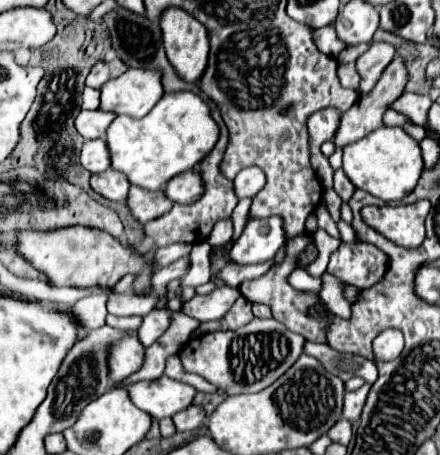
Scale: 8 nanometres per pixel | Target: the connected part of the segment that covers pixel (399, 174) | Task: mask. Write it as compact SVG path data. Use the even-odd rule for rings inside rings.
M382 126L372 134L364 136L362 140L348 144L344 148L342 162L346 176L356 188L362 188L386 202L402 200L406 194L410 194L424 170L420 144L414 142L414 138L410 138L410 134L404 132L404 128L390 128L390 126Z

